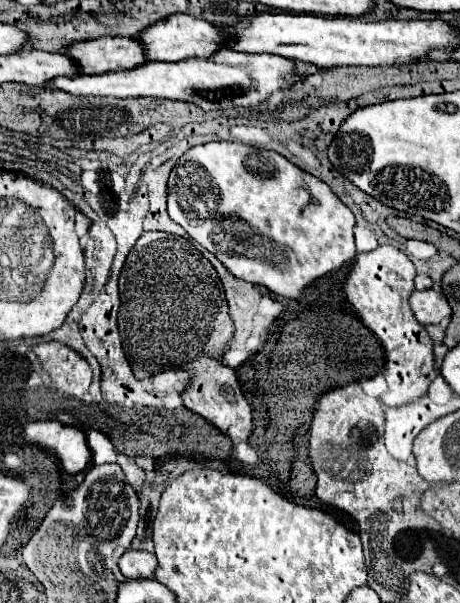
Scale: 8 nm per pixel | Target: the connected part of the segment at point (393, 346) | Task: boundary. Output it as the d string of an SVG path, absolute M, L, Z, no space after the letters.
M379 245L369 253L359 253L349 277L343 283L345 299L361 315L363 323L379 337L387 353L385 379L389 383L387 393L381 397L385 405L405 405L427 393L427 387L437 377L433 341L425 327L415 321L409 307L409 295L413 293L415 265L395 245Z

